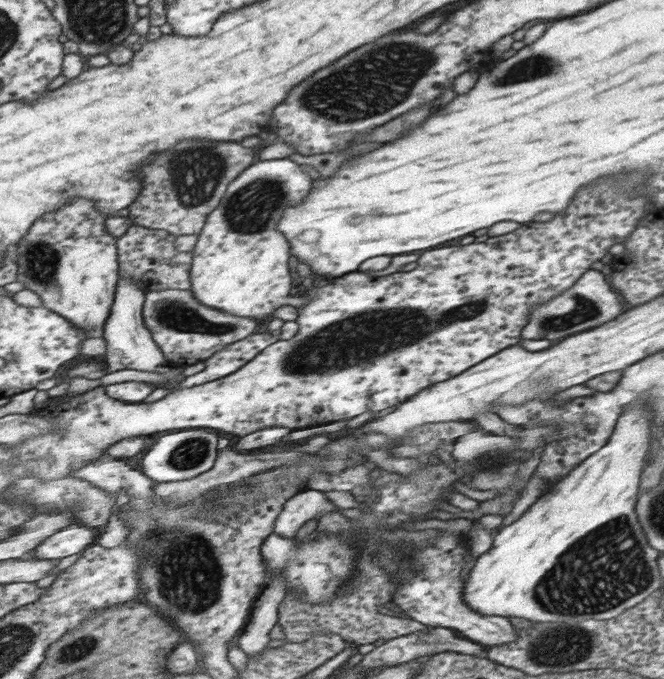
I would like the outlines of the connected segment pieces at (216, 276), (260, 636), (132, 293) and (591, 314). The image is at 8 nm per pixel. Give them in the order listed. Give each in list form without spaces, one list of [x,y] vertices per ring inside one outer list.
[[[261,160],[249,166],[233,186],[229,186],[229,194],[221,202],[221,206],[208,216],[207,225],[195,246],[192,270],[192,289],[195,298],[209,306],[217,308],[241,318],[265,318],[279,306],[303,306],[307,304],[307,296],[287,296],[289,292],[289,244],[285,238],[275,232],[275,222],[279,220],[283,208],[291,200],[301,200],[307,194],[309,178],[297,168],[295,162],[281,160]]]
[[[275,578],[255,600],[249,624],[245,624],[243,634],[239,634],[239,647],[246,656],[261,654],[269,642],[269,630],[278,619],[277,606],[283,600],[283,590],[283,580]]]
[[[129,276],[121,278],[111,316],[105,324],[103,337],[108,345],[105,355],[107,372],[129,368],[129,370],[141,370],[141,372],[157,372],[165,376],[165,380],[169,382],[177,380],[181,376],[181,370],[171,368],[172,362],[165,357],[143,320],[143,302],[146,301],[146,292],[139,288],[136,282]]]
[[[589,270],[589,274],[585,274],[585,278],[581,278],[581,282],[577,282],[577,286],[573,286],[573,290],[569,290],[569,294],[557,296],[553,302],[547,302],[545,306],[541,306],[537,310],[531,308],[529,314],[533,314],[533,316],[529,316],[529,324],[521,330],[520,339],[555,340],[555,338],[565,338],[569,334],[583,332],[583,330],[601,326],[605,322],[611,322],[621,312],[625,312],[625,308],[627,308],[627,304],[623,304],[619,300],[619,296],[605,284],[603,274],[599,274],[599,271]]]

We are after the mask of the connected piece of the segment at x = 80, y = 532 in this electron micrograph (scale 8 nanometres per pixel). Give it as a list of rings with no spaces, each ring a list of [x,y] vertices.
[[[75,523],[59,530],[42,542],[30,557],[41,560],[55,560],[79,554],[97,543],[100,531],[85,524]]]

